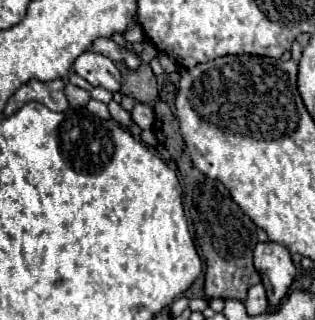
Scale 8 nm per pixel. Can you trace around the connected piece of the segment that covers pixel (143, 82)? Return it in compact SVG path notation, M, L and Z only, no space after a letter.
M140 61L138 69L130 69L126 63L116 63L122 73L122 95L132 97L140 103L154 103L158 99L156 77L146 61Z

